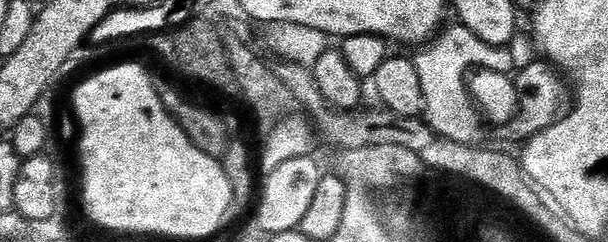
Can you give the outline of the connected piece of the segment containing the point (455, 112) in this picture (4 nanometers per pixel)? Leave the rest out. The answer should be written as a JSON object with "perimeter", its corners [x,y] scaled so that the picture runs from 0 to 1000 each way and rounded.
{"perimeter":[[[758,95],[735,107],[725,124],[707,182],[692,198],[681,256],[689,298],[692,355],[697,372],[699,459],[696,496],[714,550],[738,583],[781,595],[789,570],[788,463],[770,388],[766,310],[776,281],[803,281],[829,310],[845,293],[842,227],[837,198],[806,190],[786,161],[776,128]]]}

